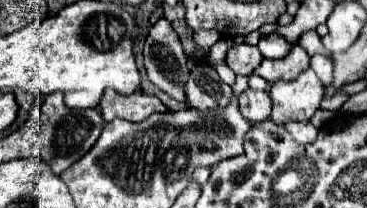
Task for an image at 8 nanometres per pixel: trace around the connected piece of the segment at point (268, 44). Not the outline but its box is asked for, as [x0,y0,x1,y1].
[259,30,291,58]

